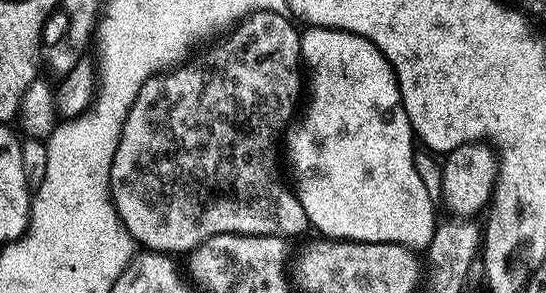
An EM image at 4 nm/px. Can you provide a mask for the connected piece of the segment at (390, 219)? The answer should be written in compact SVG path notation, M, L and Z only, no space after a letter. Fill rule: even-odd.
M314 26L306 31L299 38L299 54L306 71L311 71L311 105L303 121L292 123L286 133L285 160L291 163L293 191L305 210L308 225L334 240L397 243L410 250L427 249L437 227L435 204L415 165L411 123L399 103L395 71L373 42L357 34Z

